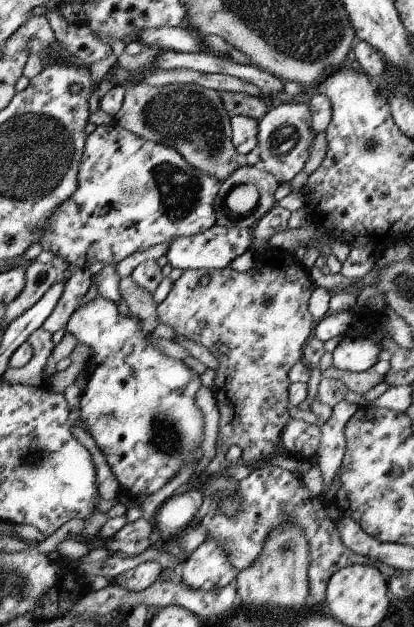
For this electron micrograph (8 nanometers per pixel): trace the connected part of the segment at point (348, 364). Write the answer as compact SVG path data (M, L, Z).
M344 336L340 346L332 352L332 368L358 374L358 372L372 370L372 366L380 358L384 358L382 348L376 346L372 340Z

